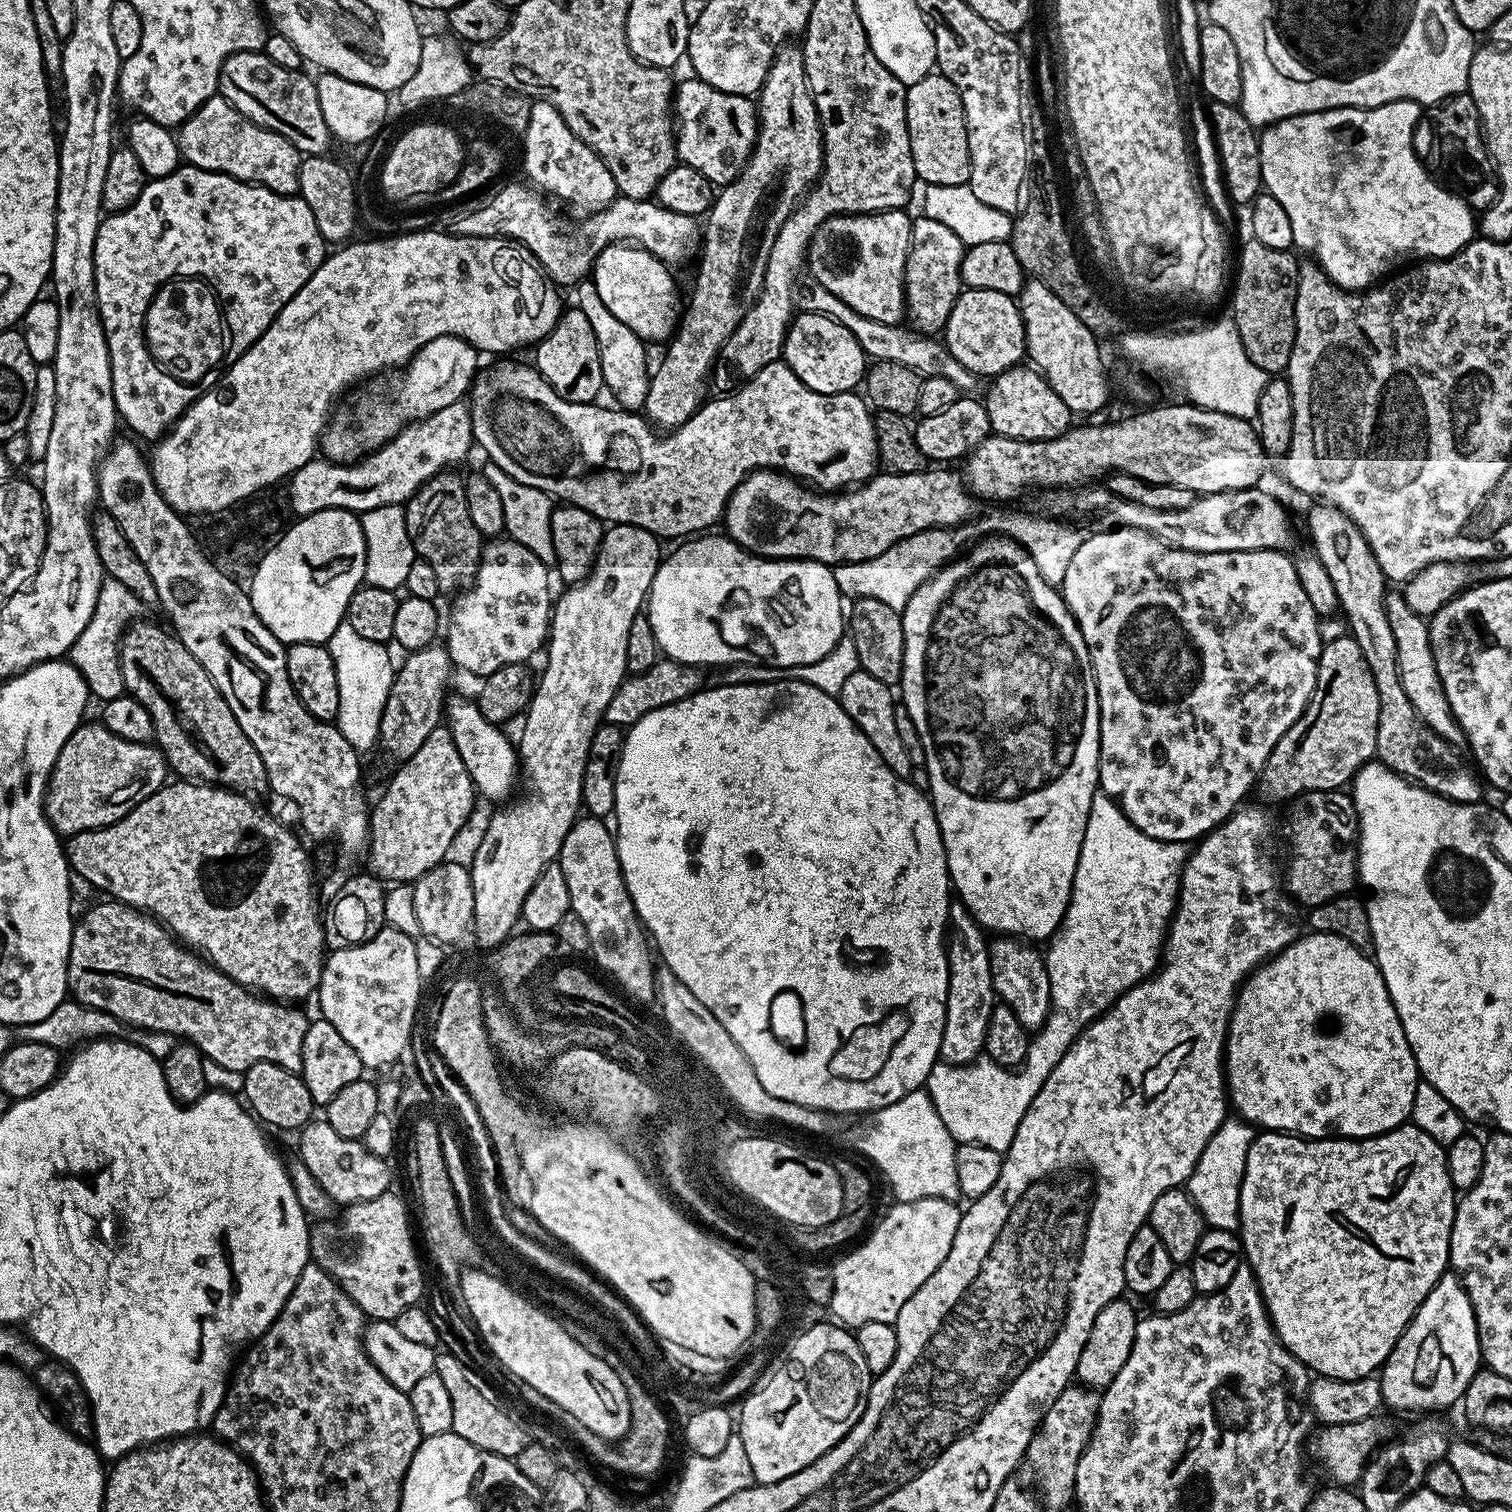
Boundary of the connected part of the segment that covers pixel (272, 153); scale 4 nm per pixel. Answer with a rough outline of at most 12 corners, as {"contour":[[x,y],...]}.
{"contour":[[212,96],[179,125],[191,167],[300,191],[302,153]]}

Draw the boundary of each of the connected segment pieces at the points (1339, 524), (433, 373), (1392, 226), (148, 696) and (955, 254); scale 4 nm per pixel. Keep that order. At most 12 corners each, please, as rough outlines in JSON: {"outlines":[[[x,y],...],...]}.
{"outlines":[[[1323,502],[1311,551],[1378,690],[1375,759],[1455,804],[1482,780],[1410,706],[1366,538]],[[460,336],[434,338],[392,397],[338,414],[321,455],[354,462],[459,403],[480,366]],[[1422,106],[1259,133],[1293,245],[1345,292],[1477,235],[1412,143]],[[167,627],[124,630],[125,693],[169,769],[260,798],[266,766]],[[913,219],[904,271],[907,323],[943,333],[962,291],[962,238]]]}

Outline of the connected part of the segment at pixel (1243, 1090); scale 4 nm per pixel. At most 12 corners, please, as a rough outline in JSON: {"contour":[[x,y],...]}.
{"contour":[[1313,931],[1240,985],[1228,1098],[1363,1138],[1422,1082],[1375,959]]}

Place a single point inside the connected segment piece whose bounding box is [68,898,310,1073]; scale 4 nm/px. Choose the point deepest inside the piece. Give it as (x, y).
(123, 961)

